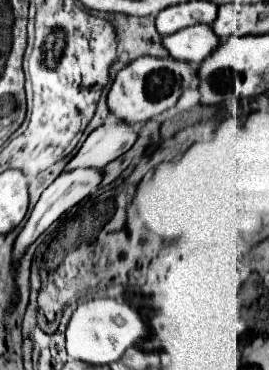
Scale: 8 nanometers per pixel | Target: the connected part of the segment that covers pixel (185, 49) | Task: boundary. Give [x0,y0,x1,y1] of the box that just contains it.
[163,25,219,63]

